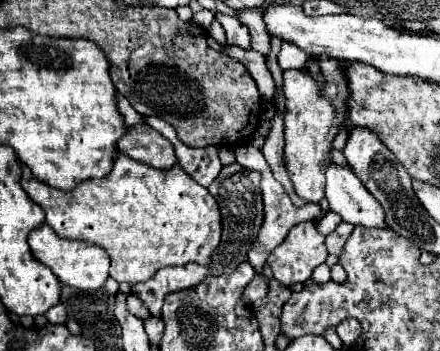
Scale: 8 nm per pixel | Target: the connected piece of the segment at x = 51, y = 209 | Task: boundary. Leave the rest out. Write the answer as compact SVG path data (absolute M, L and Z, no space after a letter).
M119 154L107 178L79 184L73 192L57 192L57 188L41 184L25 166L21 184L29 198L45 210L47 224L57 236L79 238L107 250L111 258L109 276L119 284L145 282L165 266L191 262L209 266L213 250L221 244L217 202L181 166L159 170Z

